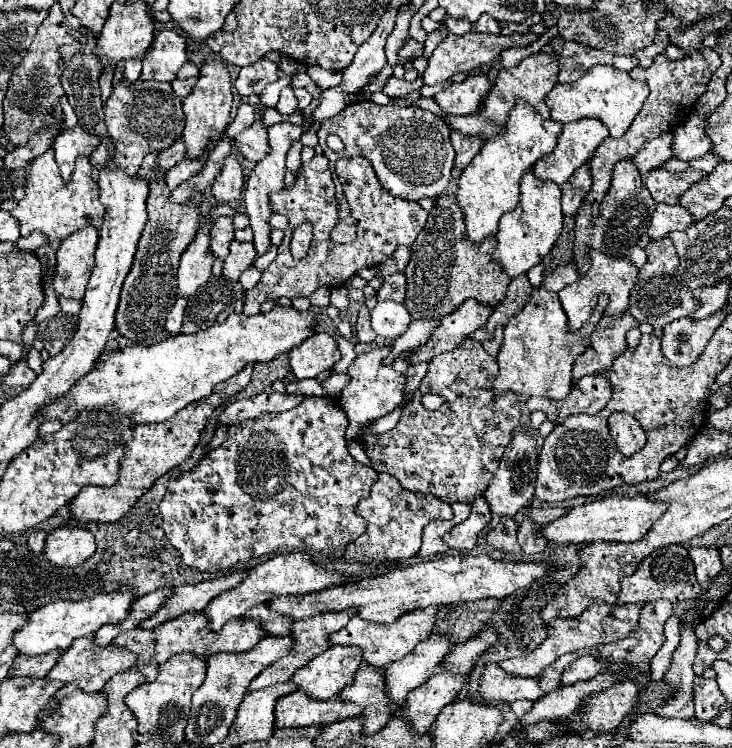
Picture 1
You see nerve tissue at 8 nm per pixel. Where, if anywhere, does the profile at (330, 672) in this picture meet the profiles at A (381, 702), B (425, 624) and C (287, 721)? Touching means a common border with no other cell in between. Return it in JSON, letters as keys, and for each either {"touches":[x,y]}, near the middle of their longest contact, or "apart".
{"A":{"touches":[351,681]},"B":{"touches":[350,645]},"C":{"touches":[312,698]}}

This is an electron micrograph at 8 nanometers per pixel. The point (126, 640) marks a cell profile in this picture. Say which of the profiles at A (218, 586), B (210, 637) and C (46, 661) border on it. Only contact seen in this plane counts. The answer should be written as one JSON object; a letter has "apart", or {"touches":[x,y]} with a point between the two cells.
{"A":{"touches":[144,629]},"B":{"touches":[154,649]},"C":"apart"}

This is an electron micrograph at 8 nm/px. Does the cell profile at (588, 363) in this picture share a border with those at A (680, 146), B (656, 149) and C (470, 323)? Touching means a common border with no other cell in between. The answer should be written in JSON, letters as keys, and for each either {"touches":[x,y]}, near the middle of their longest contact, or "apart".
{"A":"apart","B":"apart","C":"apart"}

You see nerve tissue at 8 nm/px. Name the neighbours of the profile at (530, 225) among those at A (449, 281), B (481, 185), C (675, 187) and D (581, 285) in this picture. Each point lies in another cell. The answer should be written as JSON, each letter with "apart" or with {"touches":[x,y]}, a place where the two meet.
{"A":{"touches":[496,262]},"B":{"touches":[518,201]},"C":"apart","D":"apart"}

